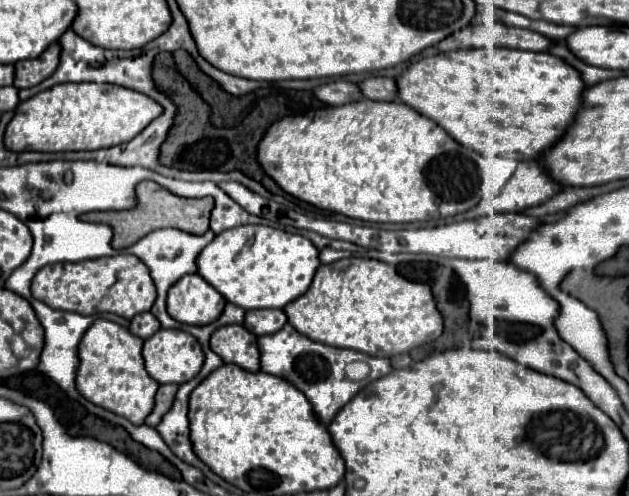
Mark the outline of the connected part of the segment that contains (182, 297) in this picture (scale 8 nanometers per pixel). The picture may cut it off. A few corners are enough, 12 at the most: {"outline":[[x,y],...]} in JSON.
{"outline":[[199,274],[179,278],[167,312],[203,326],[221,316],[225,298]]}

